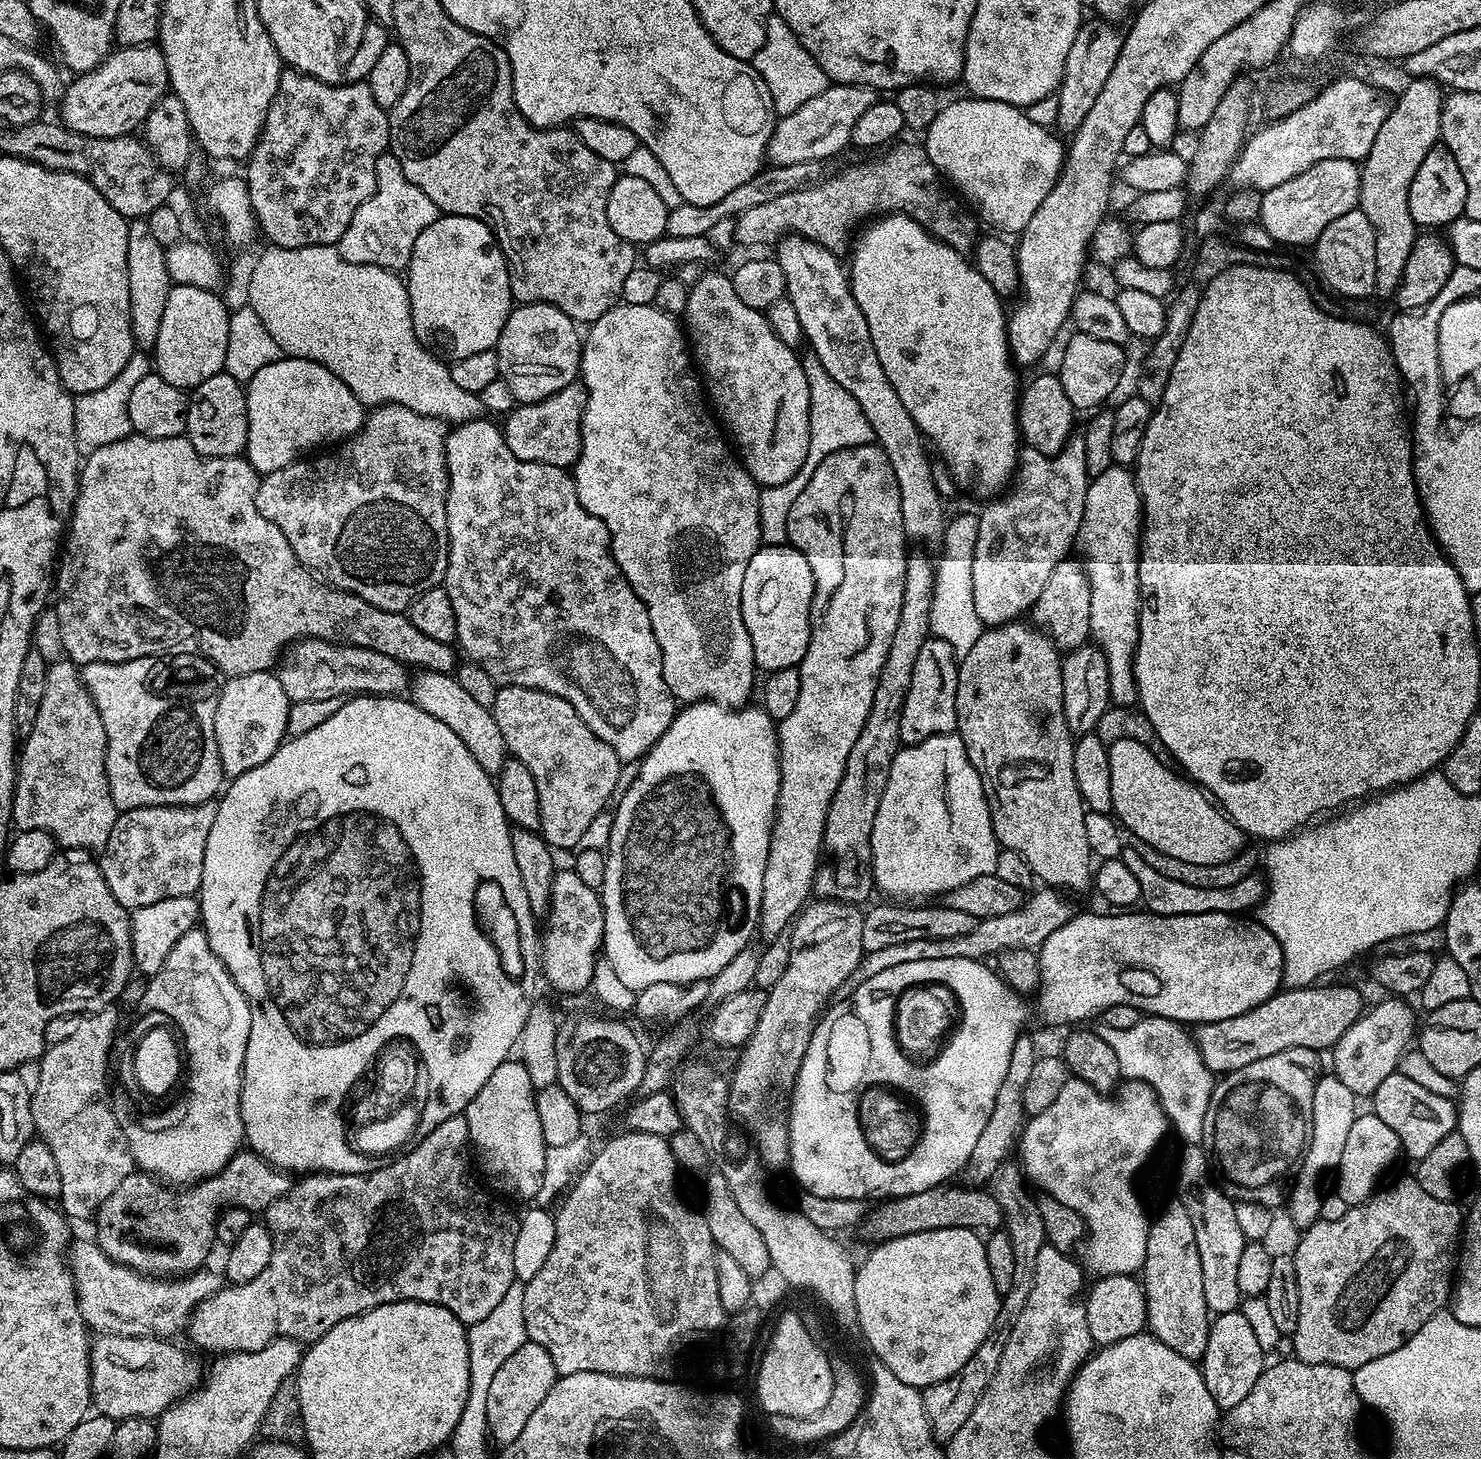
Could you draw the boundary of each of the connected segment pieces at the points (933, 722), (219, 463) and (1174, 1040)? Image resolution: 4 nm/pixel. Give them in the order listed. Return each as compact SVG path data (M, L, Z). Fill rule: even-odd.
M930 638L918 650L918 662L914 662L914 678L902 706L901 745L921 744L931 736L943 732L956 732L956 687L958 686L958 664L954 659L952 646L946 641Z
M131 434L118 442L110 442L110 446L102 446L98 450L87 453L80 469L76 503L72 506L70 523L66 528L68 553L65 556L63 553L62 575L59 573L56 578L61 596L59 602L56 602L55 609L58 614L58 624L61 627L64 656L74 664L83 666L93 664L95 661L114 662L114 658L128 661L145 655L146 650L130 650L130 636L134 634L140 636L140 632L136 632L136 628L140 628L140 624L136 624L136 616L140 616L140 604L144 604L144 608L184 608L184 632L197 635L196 650L199 655L207 656L221 673L228 676L269 671L277 663L282 649L301 638L332 640L335 644L350 644L354 648L373 648L375 652L393 656L407 665L418 664L416 666L422 670L455 673L458 667L457 649L446 642L438 642L424 634L422 630L418 630L418 626L414 626L414 622L409 620L404 612L387 612L358 598L353 592L341 592L339 588L318 582L317 577L298 559L290 542L286 542L286 534L282 534L282 530L278 530L278 526L274 526L270 518L261 514L256 505L256 492L260 489L260 482L261 477L256 469L243 455L199 456L192 443L184 436L150 438ZM110 606L114 610L112 618L108 612Z
M1148 1014L1140 1019L1138 1026L1130 1026L1130 1030L1104 1028L1102 1035L1110 1050L1114 1050L1114 1058L1118 1058L1121 1073L1128 1080L1139 1080L1154 1089L1181 1141L1200 1144L1204 1138L1204 1119L1212 1101L1214 1073L1204 1065L1193 1037L1180 1028L1183 1027L1175 1020Z

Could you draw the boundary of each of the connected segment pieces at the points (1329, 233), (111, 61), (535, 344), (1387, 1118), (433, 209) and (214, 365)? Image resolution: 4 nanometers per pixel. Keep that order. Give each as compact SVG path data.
M1357 210L1338 218L1335 225L1327 228L1314 245L1316 251L1316 264L1324 275L1324 280L1340 296L1348 300L1364 300L1376 291L1376 239L1374 238L1374 226L1370 226L1364 213Z
M156 46L117 47L95 68L77 75L72 81L73 84L69 88L67 85L59 97L58 120L64 127L90 138L114 138L135 133L170 84L164 53Z
M522 304L513 307L511 314L506 318L506 326L502 326L502 334L500 335L500 341L496 343L494 349L498 362L500 363L500 370L502 373L502 379L510 386L510 390L514 390L514 398L520 404L536 404L539 400L545 400L550 398L554 394L558 394L566 386L577 383L578 377L581 375L580 371L580 354L582 351L582 332L578 327L577 321L571 320L562 310L558 310L552 304Z
M1401 1074L1387 1076L1370 1097L1371 1111L1376 1113L1394 1134L1398 1134L1403 1155L1413 1156L1413 1161L1418 1162L1442 1138L1446 1138L1458 1128L1458 1108L1451 1099L1440 1097L1418 1083L1413 1078Z
M386 150L376 163L376 189L358 210L354 210L354 218L350 218L350 226L346 226L346 234L342 234L338 245L342 258L355 264L369 264L379 268L393 270L407 269L410 258L414 254L414 242L418 242L418 234L426 230L439 216L441 210L430 202L429 196L422 194L410 178L406 178L406 170L402 170L402 162L390 150Z
M175 284L166 298L162 326L154 349L155 375L166 378L170 386L195 390L206 378L224 371L226 346L230 338L230 309L215 291L198 286Z

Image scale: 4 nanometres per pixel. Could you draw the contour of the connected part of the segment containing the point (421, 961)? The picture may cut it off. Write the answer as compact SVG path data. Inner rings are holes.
M396 694L391 696L357 695L355 697L356 704L341 703L340 711L332 714L330 718L326 718L326 722L314 726L314 730L310 730L301 736L285 739L284 743L280 745L280 749L272 757L266 758L266 762L262 762L262 766L254 766L254 770L250 770L244 776L235 777L229 783L232 785L229 788L227 785L223 789L223 795L219 797L216 804L214 826L210 826L210 838L206 838L206 858L202 866L202 882L198 893L200 920L202 921L202 927L208 939L210 950L223 962L224 969L228 971L228 977L238 986L238 990L242 990L242 994L248 999L248 1005L252 1008L252 1033L248 1039L246 1058L244 1059L244 1090L240 1093L240 1113L244 1119L244 1139L247 1141L247 1147L263 1156L273 1168L289 1170L294 1174L299 1168L308 1168L304 1170L323 1170L325 1173L337 1176L342 1174L362 1174L366 1170L366 1164L364 1164L365 1153L355 1147L352 1149L348 1145L347 1134L340 1129L340 1103L343 1102L344 1096L346 1100L346 1093L349 1091L350 1086L345 1079L342 1079L343 1081L332 1080L332 1068L351 1070L362 1067L374 1057L373 1054L378 1053L376 1051L379 1048L380 1051L387 1049L390 1042L411 1042L413 1045L416 1043L420 1047L418 1056L426 1065L426 1072L428 1068L428 1073L426 1073L428 1095L422 1101L423 1108L420 1114L420 1122L424 1130L437 1128L447 1116L459 1113L462 1106L467 1105L477 1088L481 1088L484 1085L484 1080L490 1078L492 1071L513 1055L522 1034L522 1026L526 1015L524 988L536 987L538 984L538 976L530 976L530 972L526 970L526 962L522 962L520 957L520 932L530 932L533 927L532 919L534 919L534 913L531 904L526 902L522 874L516 871L514 850L510 847L510 820L507 815L502 814L500 794L494 790L493 777L486 774L484 769L477 765L474 754L470 754L466 750L466 746L460 742L460 739L452 735L451 730L444 727L442 722L431 719L424 710L413 704L411 699L406 698L404 702L400 701L400 699L401 697ZM292 1047L296 1047L296 1072L298 1075L304 1076L304 1092L292 1092L291 1078L280 1076L279 1070L276 1069L283 1066L284 1059L288 1056L288 1048Z

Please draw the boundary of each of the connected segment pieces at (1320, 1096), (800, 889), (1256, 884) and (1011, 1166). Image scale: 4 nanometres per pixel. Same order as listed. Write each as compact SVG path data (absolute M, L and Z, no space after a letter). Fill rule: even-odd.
M1334 1074L1321 1075L1314 1083L1314 1098L1310 1113L1310 1131L1306 1136L1306 1147L1295 1169L1296 1181L1288 1192L1288 1216L1297 1224L1300 1230L1310 1227L1320 1219L1320 1179L1324 1172L1331 1173L1336 1167L1338 1158L1342 1158L1342 1146L1346 1143L1346 1133L1349 1132L1354 1118L1358 1114L1357 1101L1352 1092L1338 1082Z
M875 443L859 444L856 448L843 448L819 460L813 468L816 469L811 469L808 472L808 480L804 483L804 488L798 494L798 498L794 498L788 511L787 543L797 548L806 558L806 562L810 562L813 583L812 609L808 623L808 645L804 651L804 657L800 659L798 665L802 682L802 686L798 689L798 700L794 705L794 710L790 710L790 714L786 714L786 718L779 721L778 724L780 783L776 786L776 818L772 822L770 850L766 858L766 874L762 878L762 902L760 903L760 919L758 921L758 936L761 936L761 941L764 942L785 933L796 917L800 915L800 909L813 895L813 893L811 894L812 883L815 882L816 871L820 868L820 852L822 856L825 851L824 828L828 825L828 808L831 807L832 799L835 798L838 784L842 782L850 752L854 750L854 744L858 742L858 736L862 734L862 726L866 726L866 716L870 714L870 706L874 706L874 690L880 681L882 666L886 662L886 654L890 654L890 641L894 639L894 630L898 626L898 614L902 614L902 590L904 589L906 562L908 561L907 553L904 552L906 539L903 530L902 502L899 501L899 482L895 480L893 461L884 453L883 448Z
M1128 847L1123 849L1122 858L1126 862L1126 866L1130 866L1130 870L1134 873L1134 878L1138 878L1140 895L1147 911L1156 912L1160 916L1194 914L1198 912L1230 912L1240 914L1243 913L1240 911L1244 907L1248 908L1252 903L1255 905L1266 891L1265 881L1263 879L1252 880L1253 878L1246 878L1242 883L1235 884L1232 888L1219 890L1199 888L1159 872L1146 860L1143 851L1138 850L1138 852L1135 852L1134 849Z
M1008 1158L1000 1164L999 1170L990 1181L992 1196L1004 1212L1003 1225L1004 1231L1010 1238L1014 1272L1011 1275L1010 1290L1003 1293L998 1318L994 1322L986 1342L982 1342L982 1346L978 1346L978 1350L974 1350L970 1362L966 1362L966 1366L962 1366L962 1370L958 1370L958 1374L923 1389L924 1410L928 1415L928 1425L932 1428L932 1439L937 1442L952 1440L954 1434L958 1434L962 1422L966 1422L966 1418L970 1418L978 1398L986 1390L986 1386L1002 1358L1002 1350L1004 1343L1008 1341L1010 1330L1014 1326L1018 1314L1022 1314L1022 1306L1026 1306L1026 1298L1029 1297L1030 1286L1033 1282L1034 1262L1048 1235L1035 1201L1032 1198L1028 1199L1024 1188L1025 1180L1020 1162L1017 1159Z

